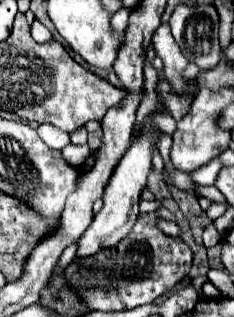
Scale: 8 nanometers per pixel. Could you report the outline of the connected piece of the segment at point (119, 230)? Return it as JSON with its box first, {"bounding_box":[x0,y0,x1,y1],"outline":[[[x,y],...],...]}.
{"bounding_box":[75,117,161,259],"outline":[[[149,117],[149,121],[143,127],[141,135],[133,139],[131,147],[127,149],[127,153],[123,155],[123,159],[117,165],[115,173],[111,175],[111,179],[105,187],[105,193],[103,193],[103,209],[93,217],[93,223],[79,237],[75,259],[83,259],[87,255],[95,255],[95,251],[101,251],[103,247],[117,245],[131,231],[131,227],[135,225],[137,215],[139,215],[141,191],[145,189],[147,175],[149,175],[149,169],[151,169],[151,149],[153,149],[153,145],[157,145],[159,135],[161,135],[161,131],[151,129],[151,117]]]}

